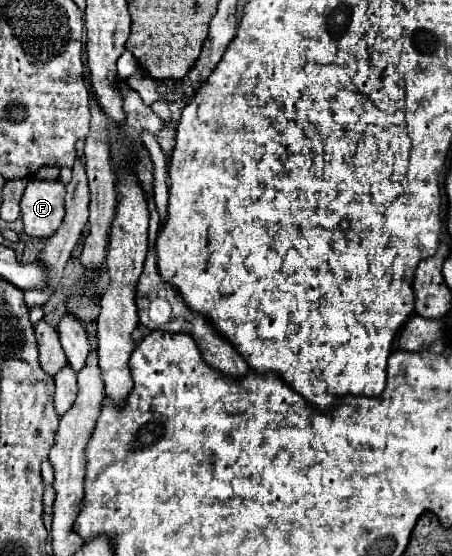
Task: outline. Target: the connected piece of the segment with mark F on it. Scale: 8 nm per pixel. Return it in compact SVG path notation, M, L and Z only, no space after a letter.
M31 180L21 198L23 230L31 238L49 238L63 222L65 186L61 182Z

